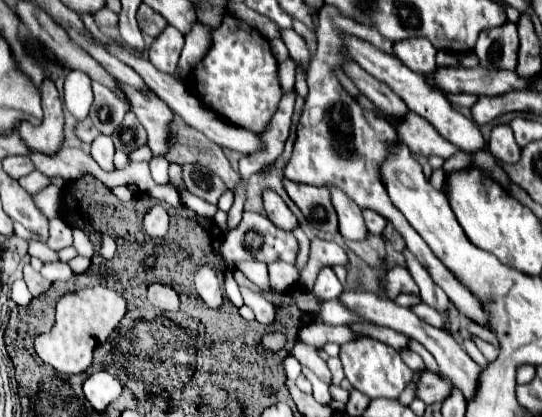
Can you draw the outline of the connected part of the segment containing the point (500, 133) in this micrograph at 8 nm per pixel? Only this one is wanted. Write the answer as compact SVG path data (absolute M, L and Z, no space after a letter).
M498 125L492 129L488 151L502 163L518 163L520 153L522 153L520 147L516 145L512 129L508 125Z

